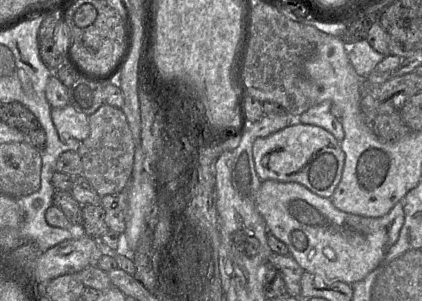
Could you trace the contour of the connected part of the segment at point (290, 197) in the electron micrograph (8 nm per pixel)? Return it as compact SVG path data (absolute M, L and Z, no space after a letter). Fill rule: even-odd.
M275 180L262 181L256 198L256 206L265 221L268 233L287 246L289 255L295 259L304 272L320 276L324 280L336 280L347 284L363 280L379 266L387 251L398 240L405 218L402 201L397 202L382 217L364 217L337 209L330 198L318 196L299 183Z

